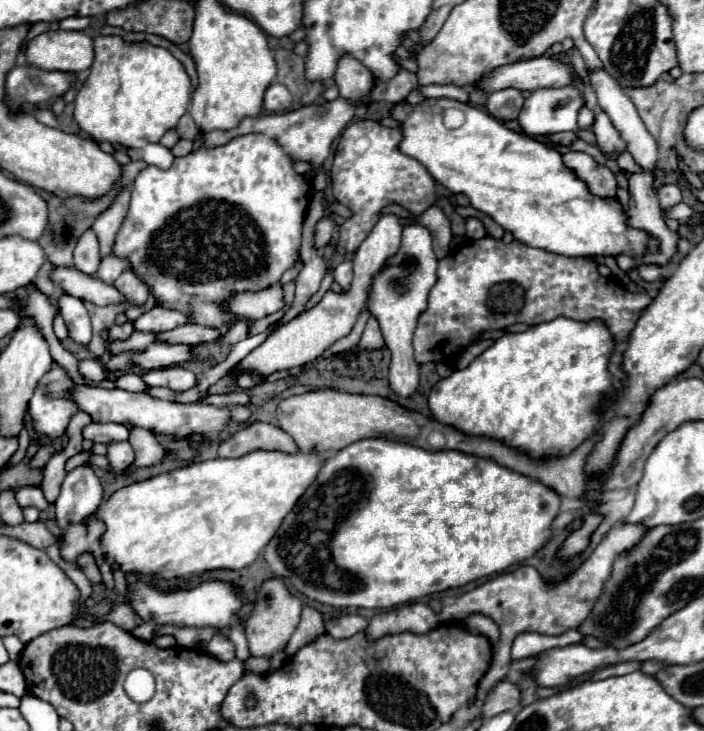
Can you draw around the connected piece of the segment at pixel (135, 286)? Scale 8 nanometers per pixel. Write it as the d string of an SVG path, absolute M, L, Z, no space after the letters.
M123 271L113 285L123 295L123 303L127 303L131 307L141 307L147 303L149 289L133 271Z

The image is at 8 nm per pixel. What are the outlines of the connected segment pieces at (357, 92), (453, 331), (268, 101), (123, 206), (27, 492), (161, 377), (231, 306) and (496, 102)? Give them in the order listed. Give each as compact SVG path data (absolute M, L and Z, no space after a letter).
M341 55L337 59L333 79L341 97L349 97L353 103L359 103L361 97L365 97L365 93L373 87L373 73L351 55Z
M483 237L479 241L473 241L453 255L439 261L437 269L437 283L429 291L429 307L421 313L415 335L413 335L413 351L417 363L437 363L445 361L451 355L465 349L471 339L475 339L479 333L489 329L503 329L513 323L525 323L525 325L539 325L545 321L553 321L555 317L571 317L577 321L591 321L591 319L603 319L607 327L611 329L615 341L625 341L629 333L633 331L637 319L641 317L643 309L651 305L651 297L647 293L631 293L613 281L609 277L599 275L597 261L593 257L565 257L557 253L549 253L545 249L533 249L525 243L511 241L509 245L493 239Z
M271 83L265 91L265 99L263 99L263 107L271 113L281 113L287 111L291 107L291 93L285 85L281 83Z
M121 189L121 193L113 199L113 203L97 215L95 223L93 223L93 231L99 237L101 243L101 255L107 257L113 251L113 237L117 233L117 229L121 227L121 221L125 219L127 213L127 205L129 205L129 189Z
M35 487L21 489L21 491L17 491L15 495L17 495L17 501L19 501L21 507L29 507L29 505L33 505L33 507L37 507L37 509L45 509L45 507L49 505L49 503L45 501L41 489L35 489Z
M181 365L167 369L151 369L143 375L143 379L151 387L169 387L173 391L187 391L195 387L195 373Z
M277 283L257 293L239 293L231 301L227 301L223 307L237 313L239 317L257 321L257 319L277 313L279 309L283 309L283 305L285 305L283 287Z
M519 89L493 91L489 93L489 99L487 99L487 111L499 121L517 119L521 105L523 105L523 95Z

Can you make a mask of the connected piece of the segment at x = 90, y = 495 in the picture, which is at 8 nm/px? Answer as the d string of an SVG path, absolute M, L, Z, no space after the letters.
M91 465L75 467L67 473L61 493L55 501L57 507L57 525L67 529L71 523L83 521L87 515L93 515L103 501L103 487L97 473Z

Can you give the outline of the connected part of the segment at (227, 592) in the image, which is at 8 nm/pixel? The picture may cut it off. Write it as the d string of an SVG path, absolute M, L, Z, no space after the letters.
M205 581L195 589L189 589L189 591L181 589L181 591L173 591L173 593L161 593L159 589L153 589L145 583L135 583L129 587L133 591L131 605L143 617L143 621L155 617L157 627L167 625L167 623L175 623L175 625L183 625L183 627L209 627L209 625L213 625L221 633L231 637L231 641L237 647L237 659L245 661L251 656L245 633L243 633L243 623L237 619L237 611L241 609L243 601L231 585L227 585L223 581Z

